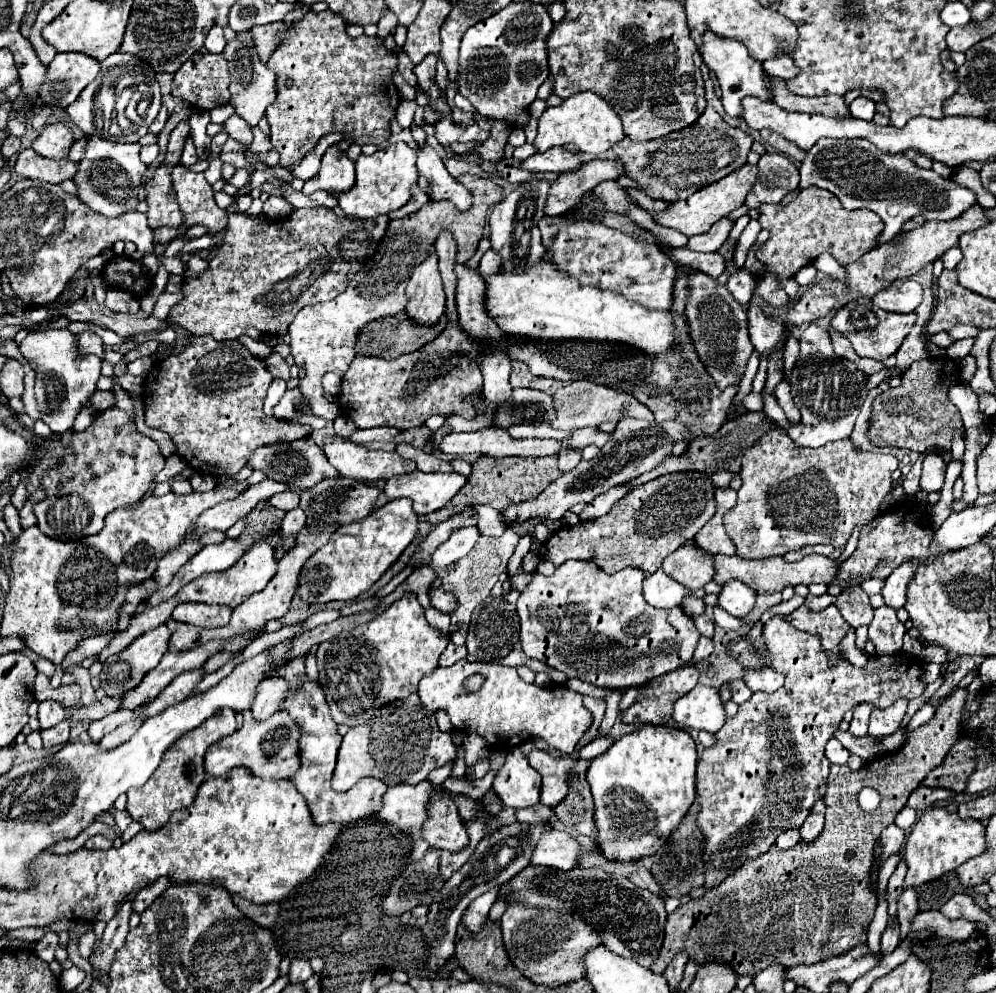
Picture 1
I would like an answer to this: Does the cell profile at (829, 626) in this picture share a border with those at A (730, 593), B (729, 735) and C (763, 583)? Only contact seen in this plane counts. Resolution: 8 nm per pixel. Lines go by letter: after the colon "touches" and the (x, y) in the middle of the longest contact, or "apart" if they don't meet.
A: apart
B: touches (819, 639)
C: apart

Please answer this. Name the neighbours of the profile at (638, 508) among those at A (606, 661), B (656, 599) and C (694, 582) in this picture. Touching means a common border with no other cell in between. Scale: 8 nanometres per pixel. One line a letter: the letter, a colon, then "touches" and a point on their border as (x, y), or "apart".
A: touches (603, 569)
B: touches (653, 572)
C: touches (670, 553)

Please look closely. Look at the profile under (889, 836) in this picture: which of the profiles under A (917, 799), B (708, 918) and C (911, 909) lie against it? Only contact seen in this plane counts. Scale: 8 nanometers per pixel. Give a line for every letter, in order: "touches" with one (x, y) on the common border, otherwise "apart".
A: apart
B: touches (883, 829)
C: apart

